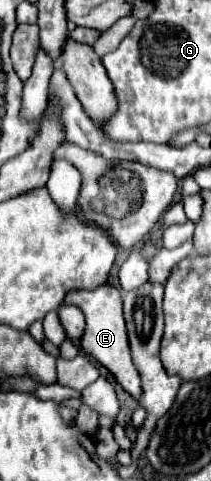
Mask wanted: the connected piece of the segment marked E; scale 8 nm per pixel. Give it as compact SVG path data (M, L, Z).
M102 283L102 287L96 287L94 291L70 291L64 299L66 305L76 305L82 309L86 317L86 327L84 335L80 339L80 345L84 353L92 355L98 363L102 363L106 369L110 369L116 377L116 381L132 395L140 397L140 375L132 363L130 349L128 349L128 335L126 335L126 325L122 317L122 297L120 289L116 289L110 283Z

